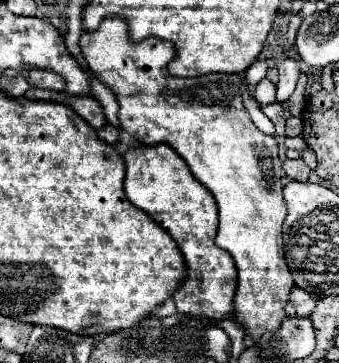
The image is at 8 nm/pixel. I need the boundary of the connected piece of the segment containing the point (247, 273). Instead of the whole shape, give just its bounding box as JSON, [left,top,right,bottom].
[78,17,294,339]

